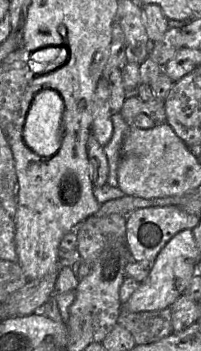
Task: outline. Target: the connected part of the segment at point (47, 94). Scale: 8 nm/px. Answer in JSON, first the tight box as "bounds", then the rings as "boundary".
{"bounds":[23,89,64,156],"boundary":[[[42,89],[33,97],[23,139],[39,155],[50,156],[57,152],[64,109],[61,95],[53,89]]]}

